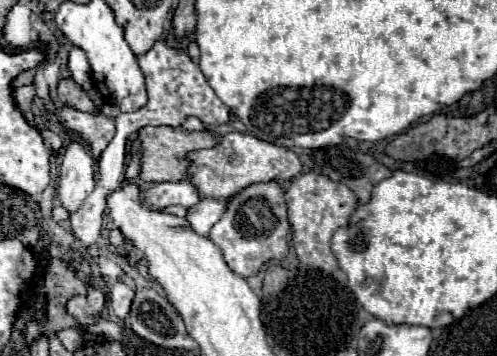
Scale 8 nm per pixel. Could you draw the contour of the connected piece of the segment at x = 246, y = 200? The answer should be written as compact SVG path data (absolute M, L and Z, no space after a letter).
M274 180L274 182L266 182L266 184L254 184L254 186L248 186L242 192L238 192L236 198L230 202L230 206L228 206L226 214L222 216L222 220L212 226L210 238L220 246L226 264L236 274L240 274L242 278L258 274L262 264L268 262L268 260L274 260L274 258L282 260L288 254L288 248L290 248L290 228L288 228L288 218L286 218L284 192L278 186L278 182Z

